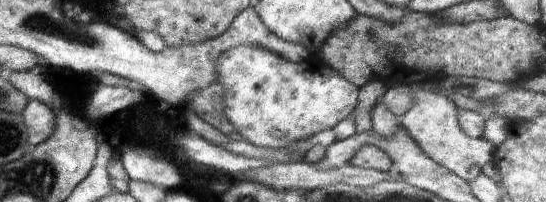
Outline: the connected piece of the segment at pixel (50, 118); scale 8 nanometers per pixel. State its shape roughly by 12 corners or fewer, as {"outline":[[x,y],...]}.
{"outline":[[29,100],[21,114],[30,149],[55,129],[52,106]]}

